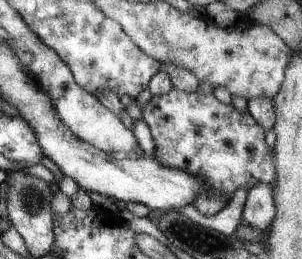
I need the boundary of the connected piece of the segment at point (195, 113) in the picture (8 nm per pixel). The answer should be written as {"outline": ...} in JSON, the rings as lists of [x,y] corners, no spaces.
{"outline":[[[172,88],[168,94],[153,96],[150,102],[144,104],[141,120],[147,123],[154,138],[156,152],[154,152],[153,158],[158,159],[164,166],[196,174],[198,178],[204,178],[208,182],[208,186],[212,186],[212,190],[208,190],[208,194],[200,194],[193,204],[200,214],[215,216],[220,213],[220,210],[228,205],[230,198],[238,188],[248,191],[260,182],[276,188],[278,172],[275,166],[275,154],[272,154],[272,150],[264,142],[264,128],[247,111],[240,113],[233,104],[229,106],[222,104],[214,94],[203,94],[200,89],[187,92]]]}

